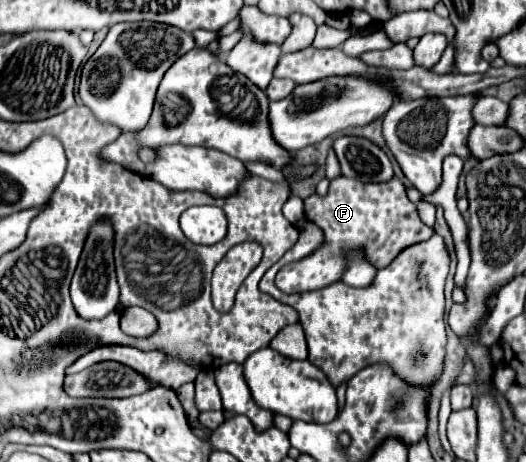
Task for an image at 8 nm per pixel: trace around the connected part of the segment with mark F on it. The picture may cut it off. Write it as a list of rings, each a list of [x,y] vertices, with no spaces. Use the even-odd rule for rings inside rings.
[[[337,177],[329,185],[327,195],[313,193],[305,201],[305,217],[323,231],[323,245],[311,255],[285,265],[277,277],[275,285],[283,293],[305,293],[343,279],[347,269],[347,253],[361,249],[365,259],[375,267],[387,267],[403,249],[427,241],[433,229],[427,227],[417,213],[417,207],[407,199],[405,185],[393,177],[385,183],[361,183],[349,177]]]

